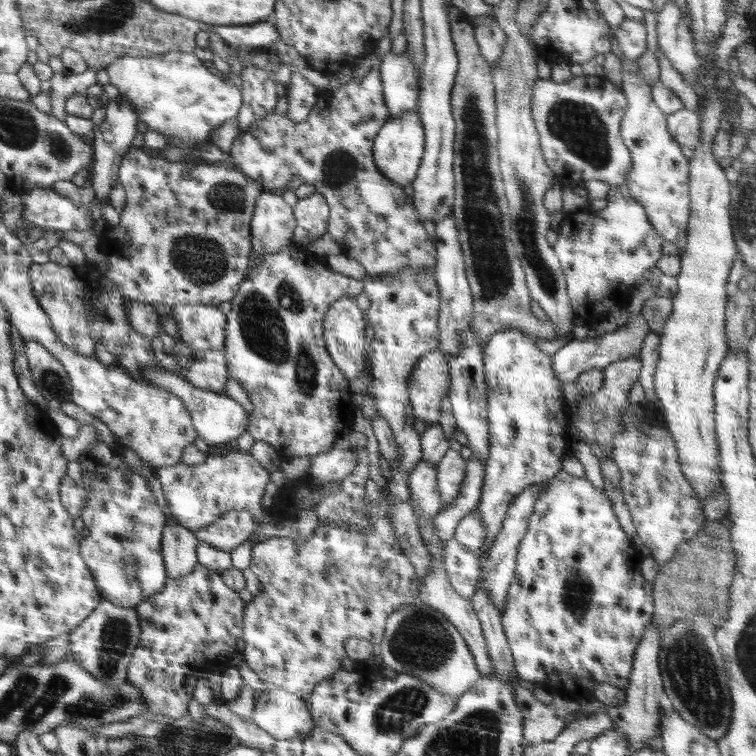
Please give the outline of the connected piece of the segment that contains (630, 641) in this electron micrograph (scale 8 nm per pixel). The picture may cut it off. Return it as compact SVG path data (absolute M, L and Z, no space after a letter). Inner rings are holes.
M562 469L548 481L547 486L543 486L543 490L535 502L527 528L521 545L518 546L516 575L507 590L504 610L501 613L501 623L511 649L511 656L515 662L517 676L533 684L538 683L546 688L549 686L554 692L564 696L569 695L571 700L578 700L582 696L594 698L592 687L596 682L606 682L606 684L625 690L629 685L638 644L642 642L646 625L651 624L653 617L653 583L644 579L641 571L641 560L638 559L635 545L632 538L622 530L622 525L614 512L610 499L585 477L578 478Z

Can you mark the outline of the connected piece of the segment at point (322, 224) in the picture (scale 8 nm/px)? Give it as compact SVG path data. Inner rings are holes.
M319 193L300 199L293 206L293 214L297 226L301 226L310 235L320 236L327 233L330 220L329 206Z

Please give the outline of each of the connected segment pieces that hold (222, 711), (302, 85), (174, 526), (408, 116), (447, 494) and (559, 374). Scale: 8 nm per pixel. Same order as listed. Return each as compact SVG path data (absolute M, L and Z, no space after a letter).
M225 703L204 706L204 710L208 718L222 722L230 728L242 745L259 748L262 751L273 750L276 739L271 734L258 728L252 720L242 719L240 715L230 711Z
M296 69L291 72L291 81L285 97L289 107L286 117L293 123L305 121L317 101L319 89L311 85Z
M172 519L167 521L163 530L161 553L167 576L182 578L199 563L196 554L199 540L195 531Z
M418 109L407 110L398 117L392 117L376 135L374 148L374 161L382 177L392 181L394 185L405 186L413 183L424 154L425 134Z
M448 449L437 464L437 487L443 508L452 504L460 494L466 474L468 457L466 453Z
M641 312L630 313L627 325L619 326L616 331L606 333L602 337L595 336L584 340L571 340L565 346L560 348L552 357L551 369L555 374L560 389L562 386L576 382L580 373L593 368L606 368L609 364L624 360L628 357L638 357L644 337L650 332L646 319L642 317Z

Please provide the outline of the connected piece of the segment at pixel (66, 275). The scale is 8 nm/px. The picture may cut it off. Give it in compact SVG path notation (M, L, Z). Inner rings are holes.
M48 261L43 264L32 263L29 270L29 277L32 282L32 291L34 297L38 299L38 305L50 319L52 330L60 339L63 346L68 346L70 350L81 354L82 356L95 356L95 346L102 343L117 360L117 366L127 370L135 381L156 385L145 378L143 372L146 369L164 370L160 363L157 363L152 351L152 337L142 336L129 325L125 312L130 305L130 299L126 299L118 287L114 287L112 282L107 279L105 273L101 273L94 266L86 262L85 265L60 266L55 262Z

